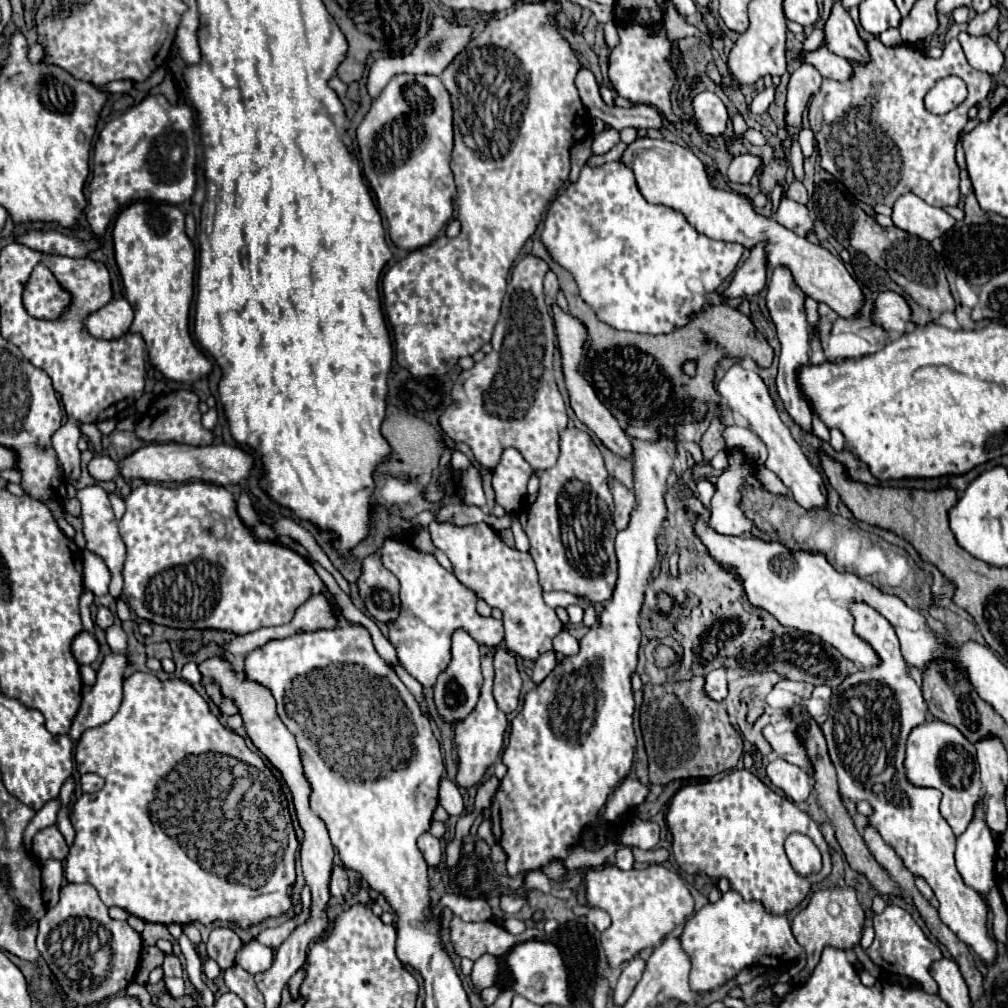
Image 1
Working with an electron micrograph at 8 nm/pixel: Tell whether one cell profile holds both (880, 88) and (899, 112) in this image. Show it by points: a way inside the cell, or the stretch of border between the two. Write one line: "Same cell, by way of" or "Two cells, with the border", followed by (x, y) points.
Same cell, by way of (899, 95)

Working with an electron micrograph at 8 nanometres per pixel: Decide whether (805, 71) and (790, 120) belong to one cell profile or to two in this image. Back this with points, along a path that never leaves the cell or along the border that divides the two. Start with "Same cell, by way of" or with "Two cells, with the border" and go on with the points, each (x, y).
Same cell, by way of (796, 96)

